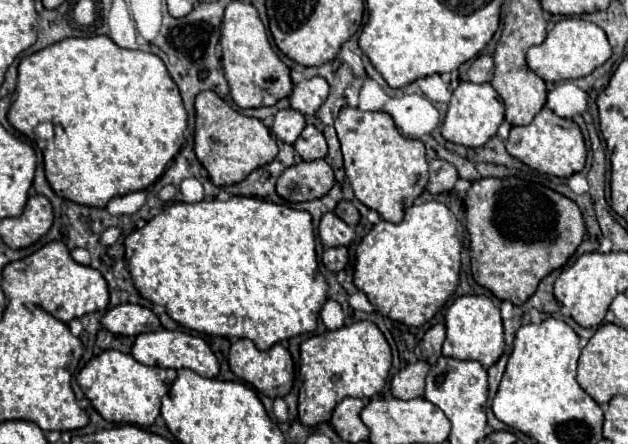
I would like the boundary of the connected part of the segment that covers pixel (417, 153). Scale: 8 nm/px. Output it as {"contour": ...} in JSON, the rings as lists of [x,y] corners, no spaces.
{"contour":[[[342,108],[336,118],[336,132],[344,154],[344,170],[356,198],[376,210],[382,220],[398,224],[404,218],[406,198],[422,179],[428,183],[429,170],[424,144],[406,138],[394,126],[386,112],[362,112],[358,108]]]}

